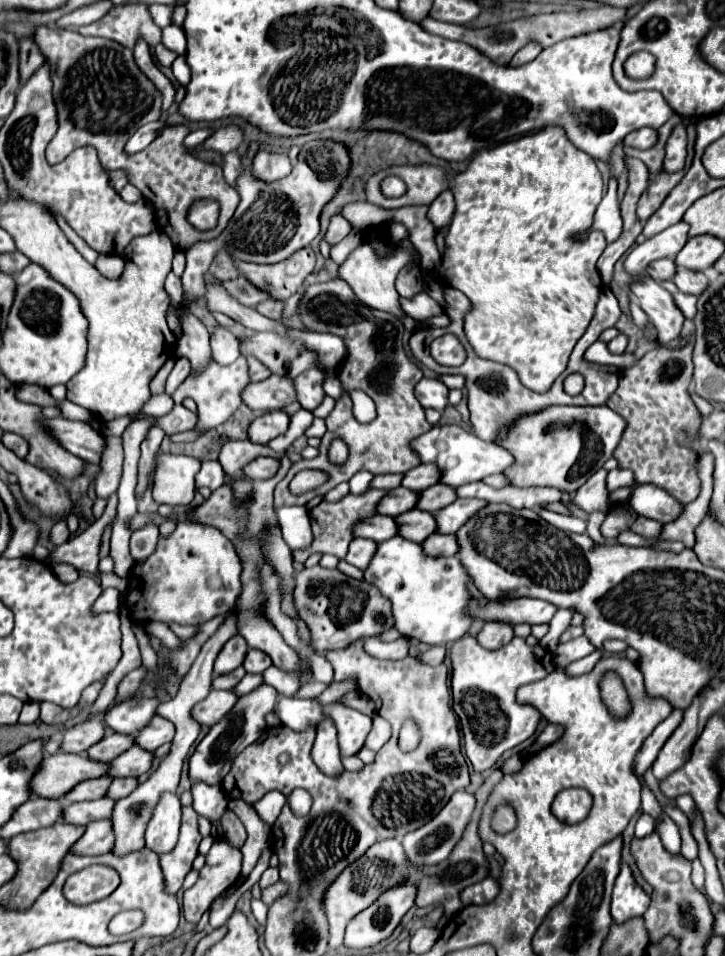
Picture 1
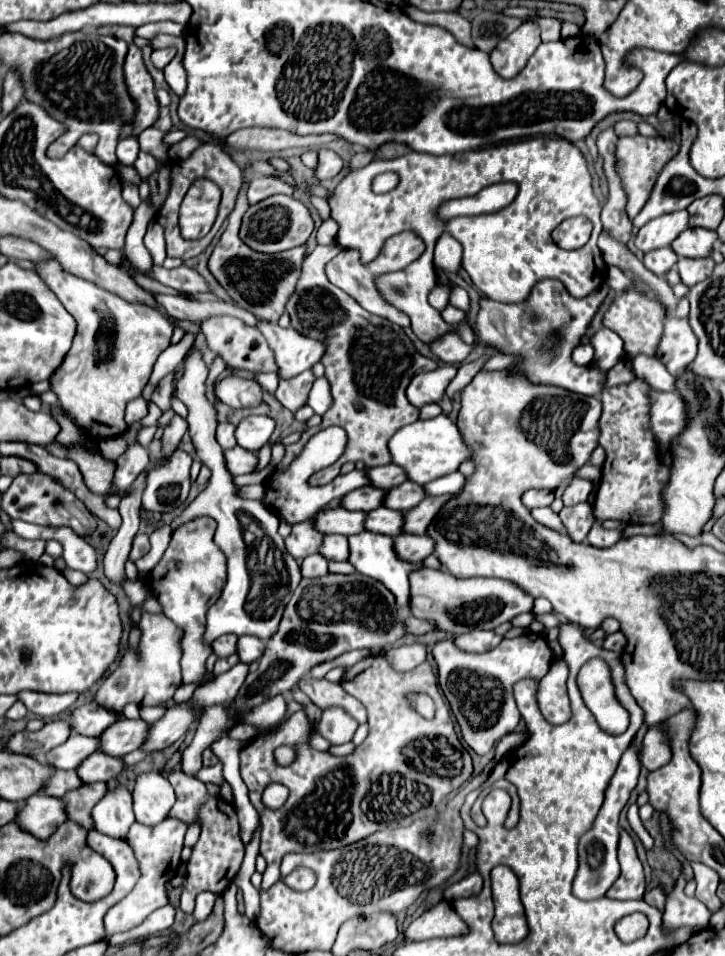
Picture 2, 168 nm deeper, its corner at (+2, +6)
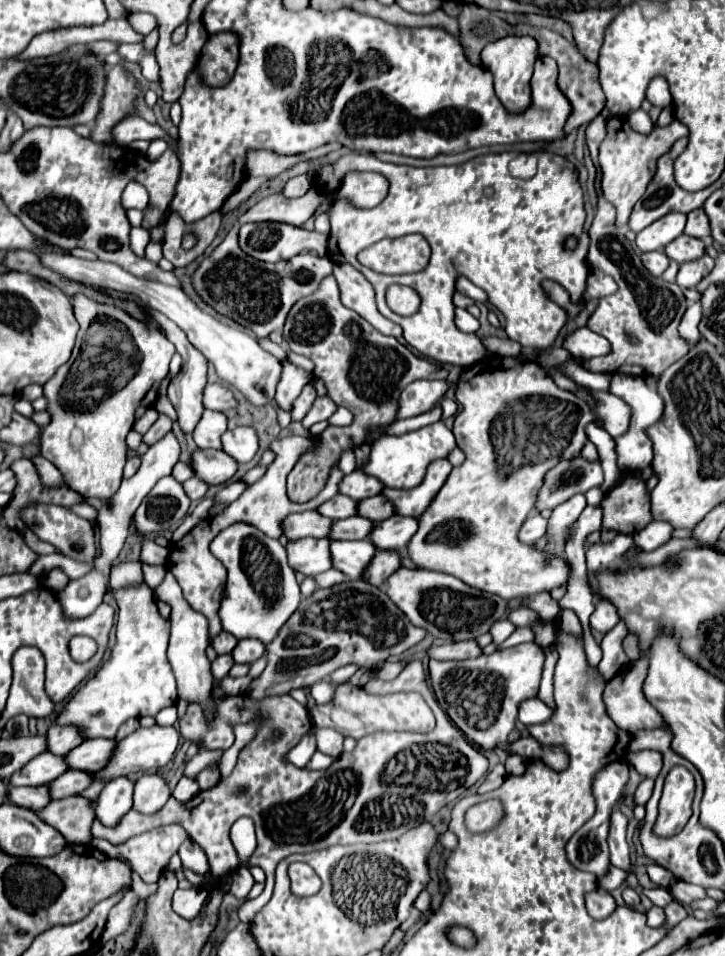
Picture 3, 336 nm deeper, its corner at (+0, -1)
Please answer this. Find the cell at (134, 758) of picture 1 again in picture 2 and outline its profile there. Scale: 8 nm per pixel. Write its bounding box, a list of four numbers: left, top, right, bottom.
[78,752,126,784]

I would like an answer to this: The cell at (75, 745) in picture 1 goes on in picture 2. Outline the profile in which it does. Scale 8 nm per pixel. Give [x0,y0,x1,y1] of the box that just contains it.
[6,720,72,760]

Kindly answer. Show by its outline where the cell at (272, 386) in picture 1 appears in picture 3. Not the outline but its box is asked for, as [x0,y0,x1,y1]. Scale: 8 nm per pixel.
[204,383,236,411]

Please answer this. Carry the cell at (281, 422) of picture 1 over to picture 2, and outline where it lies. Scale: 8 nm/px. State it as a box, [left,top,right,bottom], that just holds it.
[236,416,276,452]

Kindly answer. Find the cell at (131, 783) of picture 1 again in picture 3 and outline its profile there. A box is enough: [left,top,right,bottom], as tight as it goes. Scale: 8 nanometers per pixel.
[36,797,94,845]

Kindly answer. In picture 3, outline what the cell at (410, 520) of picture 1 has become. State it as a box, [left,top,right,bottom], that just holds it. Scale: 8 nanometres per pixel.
[328,517,374,541]

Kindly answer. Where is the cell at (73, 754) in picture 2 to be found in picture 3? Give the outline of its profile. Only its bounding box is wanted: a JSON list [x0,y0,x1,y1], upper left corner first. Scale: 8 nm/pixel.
[10,753,66,787]

